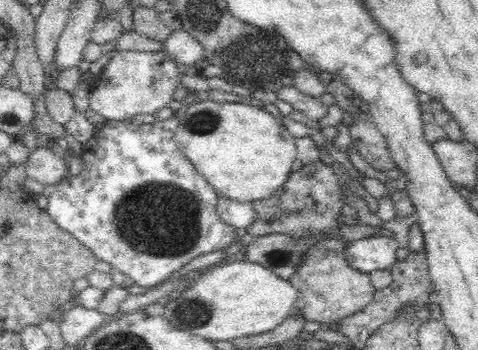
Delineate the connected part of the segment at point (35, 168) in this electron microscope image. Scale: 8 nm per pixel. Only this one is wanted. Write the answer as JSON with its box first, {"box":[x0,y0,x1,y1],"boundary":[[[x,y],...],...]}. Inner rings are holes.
{"box":[25,145,69,186],"boundary":[[[42,145],[28,157],[25,163],[27,177],[46,186],[56,186],[69,173],[68,162]]]}

